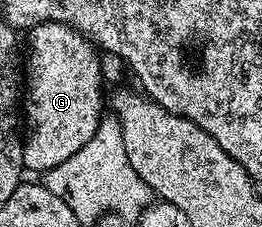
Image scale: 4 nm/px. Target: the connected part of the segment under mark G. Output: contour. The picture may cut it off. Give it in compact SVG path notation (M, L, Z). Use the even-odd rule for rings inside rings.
M47 21L27 30L26 88L22 109L28 112L32 130L23 134L25 170L43 175L47 169L66 163L74 151L82 151L100 125L106 109L104 76L100 73L97 46L76 29L57 21Z

